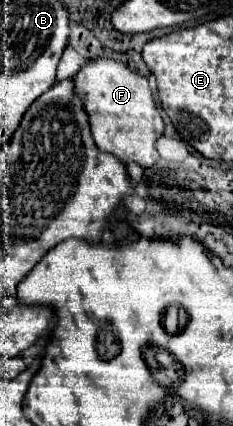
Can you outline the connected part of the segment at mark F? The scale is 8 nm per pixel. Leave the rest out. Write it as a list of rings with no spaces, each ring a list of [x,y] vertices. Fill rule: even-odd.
[[[92,57],[74,77],[74,93],[82,101],[82,109],[88,113],[90,131],[100,151],[116,155],[120,161],[136,161],[140,167],[150,167],[158,161],[154,147],[156,139],[164,131],[162,117],[156,109],[148,79],[130,71],[124,63]]]

